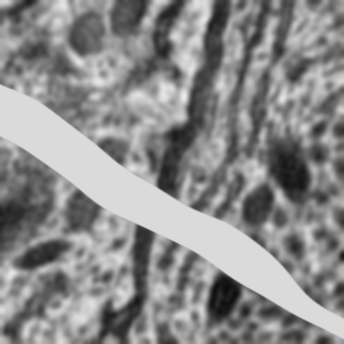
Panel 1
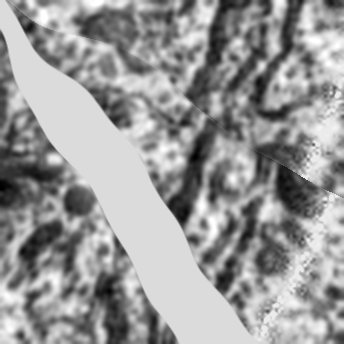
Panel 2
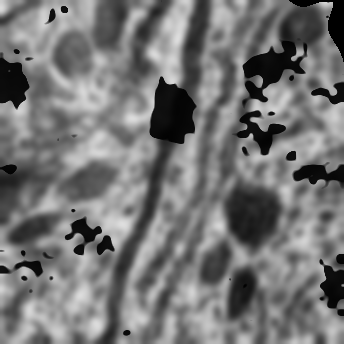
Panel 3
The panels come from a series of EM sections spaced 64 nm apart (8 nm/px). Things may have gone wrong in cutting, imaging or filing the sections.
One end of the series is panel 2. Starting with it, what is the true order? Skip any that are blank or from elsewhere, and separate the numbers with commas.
2, 3, 1

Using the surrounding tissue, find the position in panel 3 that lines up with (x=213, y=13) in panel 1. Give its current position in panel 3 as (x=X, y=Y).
(x=186, y=38)

